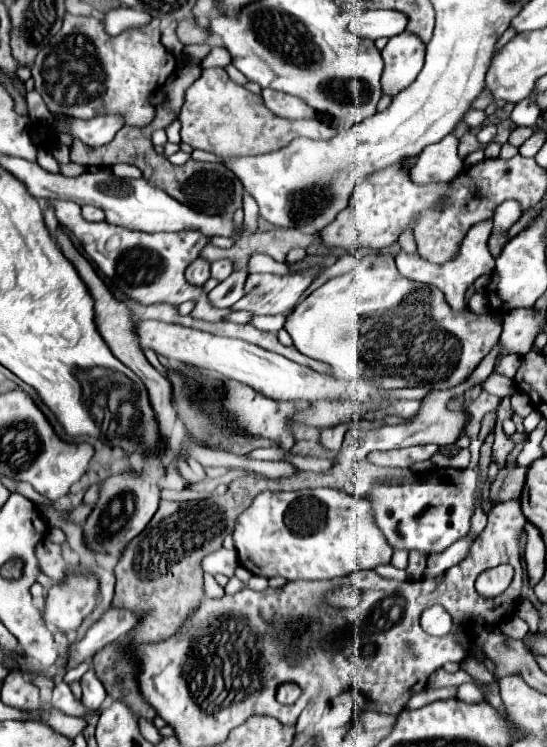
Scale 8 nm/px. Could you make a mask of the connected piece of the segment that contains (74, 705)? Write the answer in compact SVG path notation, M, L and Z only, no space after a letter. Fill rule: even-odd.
M58 682L52 692L52 706L68 716L86 716L86 708L80 704L80 700L74 698L70 686L66 682Z

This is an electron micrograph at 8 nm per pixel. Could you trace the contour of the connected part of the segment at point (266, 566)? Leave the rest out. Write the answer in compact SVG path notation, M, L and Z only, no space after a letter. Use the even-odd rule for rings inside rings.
M330 488L258 494L252 506L238 518L234 544L240 564L246 570L264 578L282 576L286 580L330 580L348 576L356 570L374 570L380 564L388 564L394 552L374 524L374 518L370 514L370 502Z

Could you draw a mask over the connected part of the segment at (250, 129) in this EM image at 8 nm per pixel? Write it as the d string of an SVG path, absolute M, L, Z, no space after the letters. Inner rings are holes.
M206 68L202 70L200 78L186 90L186 98L180 110L180 122L182 122L182 142L190 144L192 148L212 152L222 158L234 158L234 156L258 156L266 152L280 150L288 146L294 138L312 138L312 140L328 140L336 134L336 130L320 120L286 120L274 116L264 104L262 96L256 96L248 92L244 86L238 86L232 82L224 68Z

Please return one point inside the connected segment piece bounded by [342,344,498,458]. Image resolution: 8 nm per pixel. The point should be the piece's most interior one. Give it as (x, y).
(434, 424)

